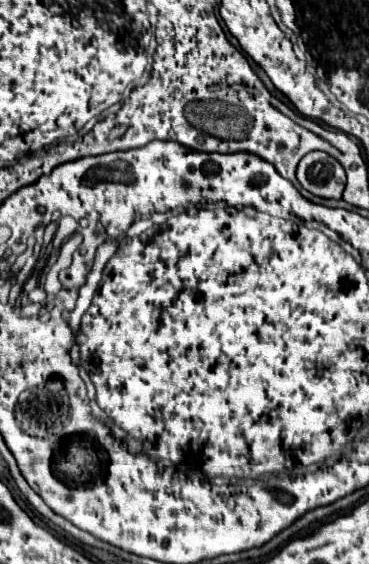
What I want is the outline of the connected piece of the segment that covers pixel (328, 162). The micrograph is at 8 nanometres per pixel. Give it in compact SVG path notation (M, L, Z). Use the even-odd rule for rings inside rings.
M308 152L298 164L298 182L320 198L340 200L346 188L344 166L326 152Z

